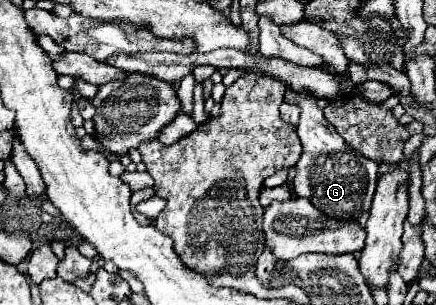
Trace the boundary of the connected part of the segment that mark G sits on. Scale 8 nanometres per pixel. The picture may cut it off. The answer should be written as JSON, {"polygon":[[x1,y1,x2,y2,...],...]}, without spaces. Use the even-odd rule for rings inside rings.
{"polygon":[[286,89,284,95,286,101,296,101,302,111,300,111,300,121,298,121,298,137,302,141,302,155,296,163,296,177,292,181,292,189,298,197,306,197,310,199,310,203,314,203,314,207,318,207,318,211,322,211,324,215,330,215,332,219,346,219,346,221,358,221,360,215,364,211,370,209,374,191,376,191,376,181,378,181,378,163,366,159,364,155,360,155,358,151,354,151,352,147,348,147,344,143,344,139,336,133,336,129,324,119,324,111,316,105,316,99,308,93,294,93,290,89]]}

